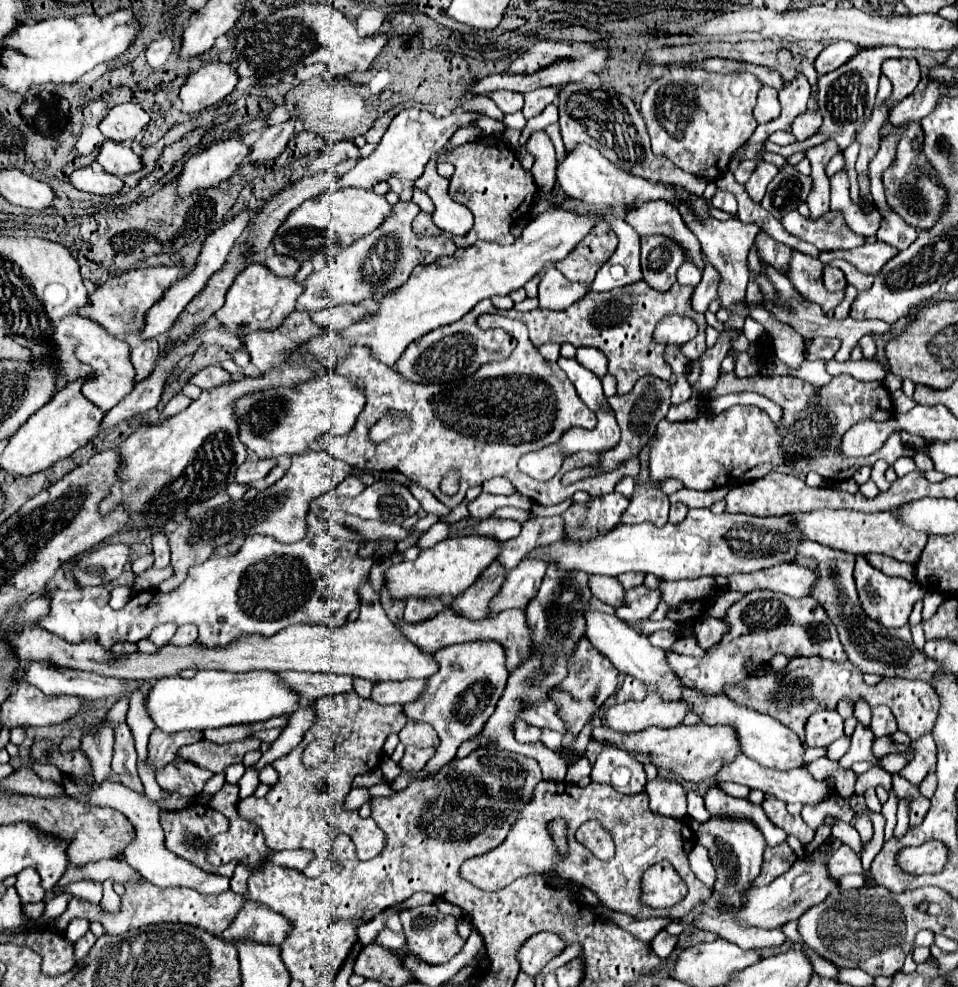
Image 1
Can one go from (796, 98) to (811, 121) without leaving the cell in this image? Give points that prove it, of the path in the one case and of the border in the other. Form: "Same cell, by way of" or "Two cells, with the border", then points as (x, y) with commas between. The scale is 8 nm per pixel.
Two cells, with the border (791, 133), (792, 124), (794, 123), (794, 120), (796, 120), (798, 116), (804, 115), (806, 113), (807, 103), (809, 103), (809, 99), (813, 98)

